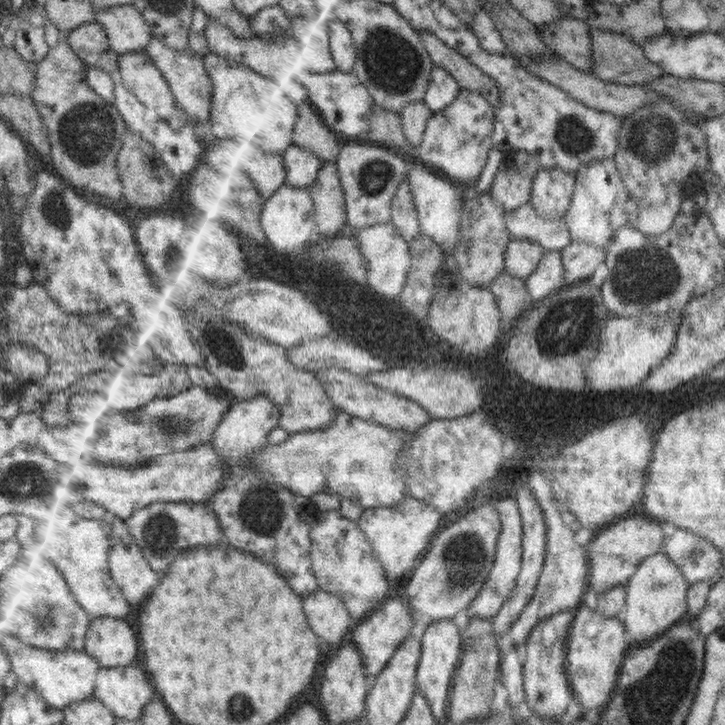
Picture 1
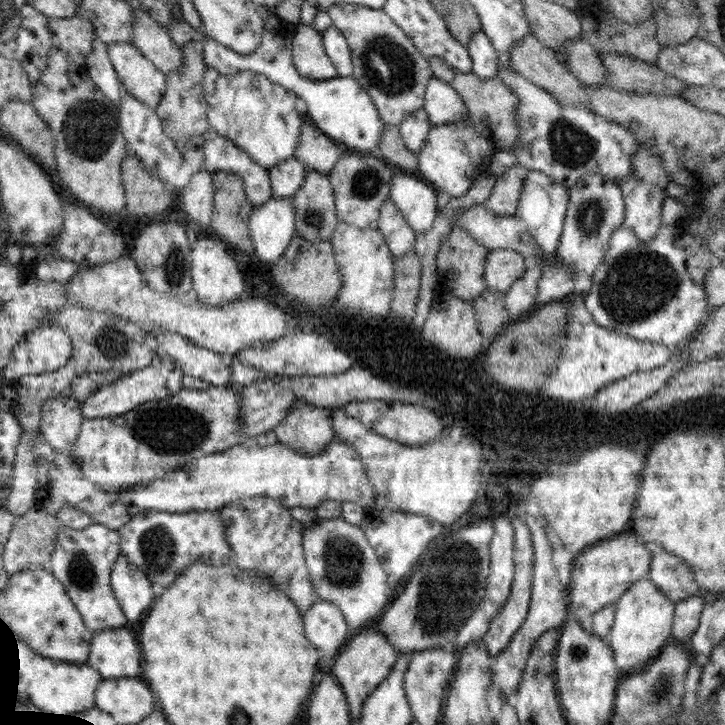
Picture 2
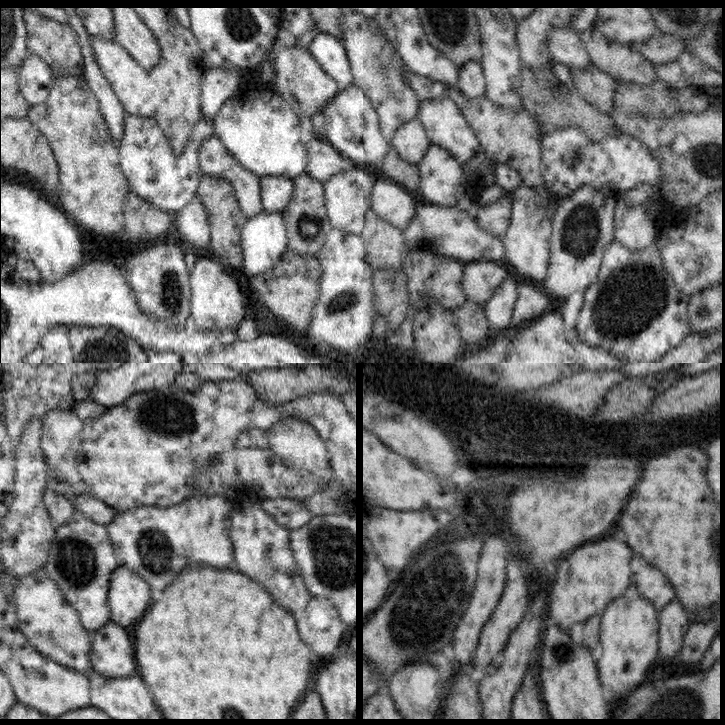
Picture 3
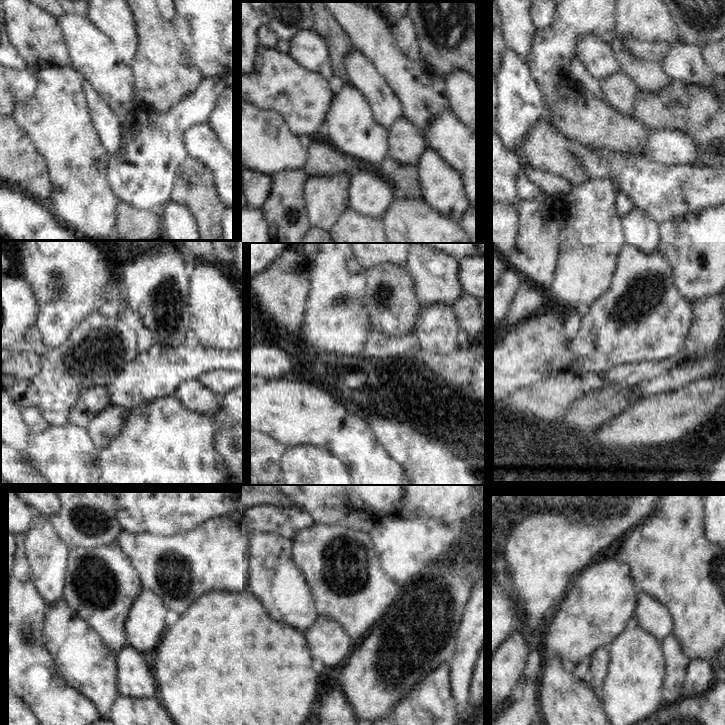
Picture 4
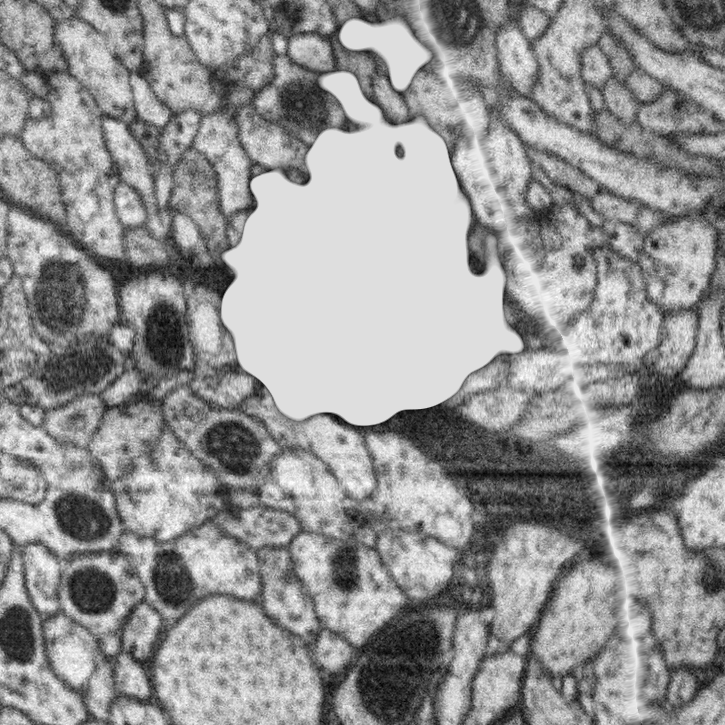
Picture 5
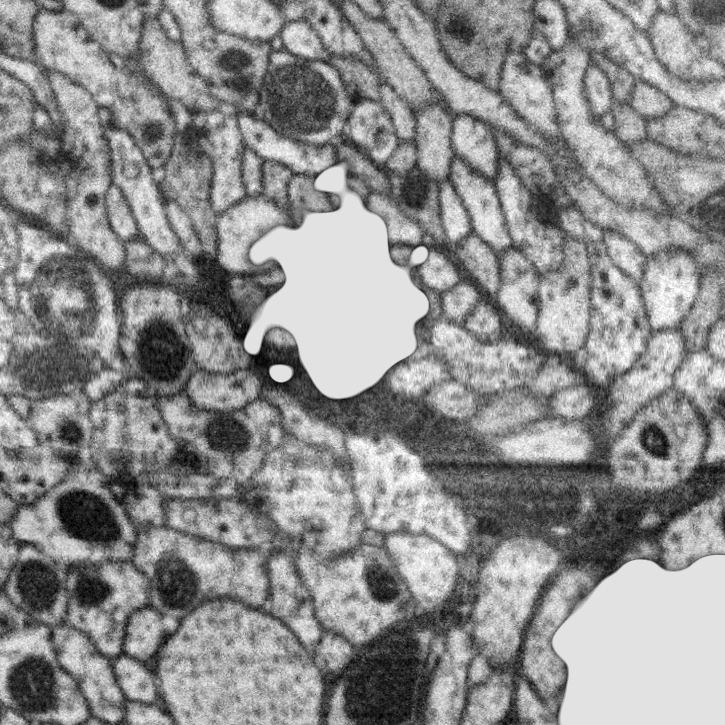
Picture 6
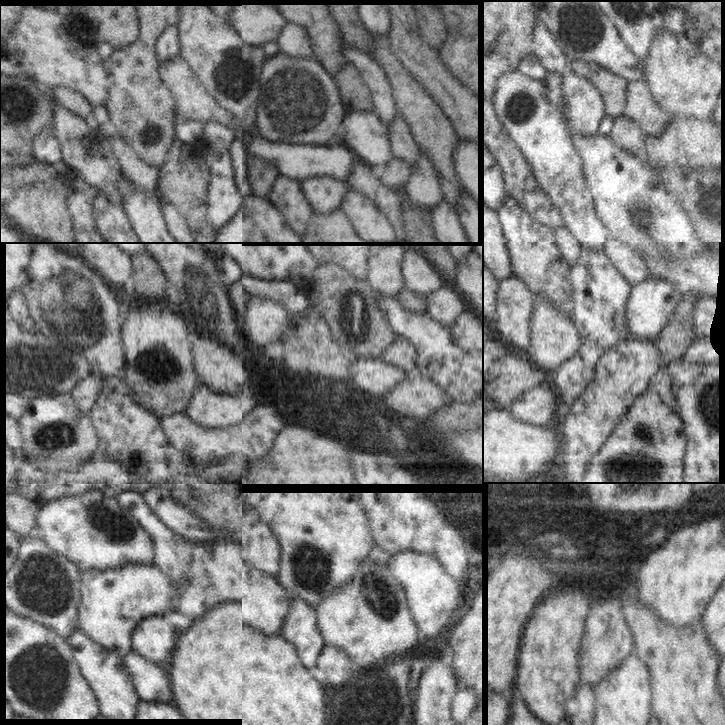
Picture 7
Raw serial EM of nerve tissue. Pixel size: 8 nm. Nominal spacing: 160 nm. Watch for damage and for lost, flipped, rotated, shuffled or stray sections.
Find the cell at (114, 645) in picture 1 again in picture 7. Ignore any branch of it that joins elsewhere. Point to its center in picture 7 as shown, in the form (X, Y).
(151, 683)

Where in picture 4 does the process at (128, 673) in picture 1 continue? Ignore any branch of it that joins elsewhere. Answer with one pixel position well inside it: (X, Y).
(144, 720)

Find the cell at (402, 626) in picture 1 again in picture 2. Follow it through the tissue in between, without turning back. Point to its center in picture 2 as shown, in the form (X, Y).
(367, 660)

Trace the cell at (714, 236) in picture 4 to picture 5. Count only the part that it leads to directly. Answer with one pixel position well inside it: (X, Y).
(678, 257)

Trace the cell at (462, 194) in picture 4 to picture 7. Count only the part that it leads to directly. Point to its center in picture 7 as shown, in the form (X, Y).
(450, 232)

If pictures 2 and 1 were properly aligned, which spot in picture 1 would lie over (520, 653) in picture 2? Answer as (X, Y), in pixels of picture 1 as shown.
(522, 648)

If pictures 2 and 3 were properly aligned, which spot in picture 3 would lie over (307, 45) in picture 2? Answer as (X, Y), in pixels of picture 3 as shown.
(307, 53)

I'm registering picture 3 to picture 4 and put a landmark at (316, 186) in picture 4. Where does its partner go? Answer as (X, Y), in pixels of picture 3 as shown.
(325, 191)

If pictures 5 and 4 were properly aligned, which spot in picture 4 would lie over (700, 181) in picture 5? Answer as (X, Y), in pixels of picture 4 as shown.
(711, 187)

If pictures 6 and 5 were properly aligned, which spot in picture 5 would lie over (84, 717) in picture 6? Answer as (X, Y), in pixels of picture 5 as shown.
(86, 723)

